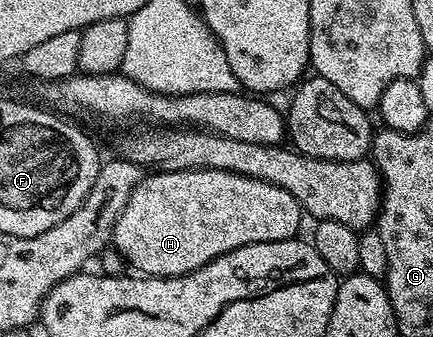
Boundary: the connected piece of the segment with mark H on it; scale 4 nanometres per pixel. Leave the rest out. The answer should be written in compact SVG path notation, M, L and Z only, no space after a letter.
M171 170L169 172L150 172L143 177L142 183L134 189L132 196L128 196L128 204L114 225L112 246L113 249L119 250L122 253L125 265L127 267L135 266L138 269L135 271L139 275L149 276L151 278L175 278L177 274L192 272L196 268L200 268L204 264L208 264L212 260L216 260L220 256L224 256L228 252L232 252L241 246L264 244L265 242L279 242L280 240L293 238L299 233L297 230L302 226L302 218L304 219L303 208L296 200L296 196L292 196L292 192L284 192L284 188L280 188L276 184L268 184L259 178L240 176L227 170Z

